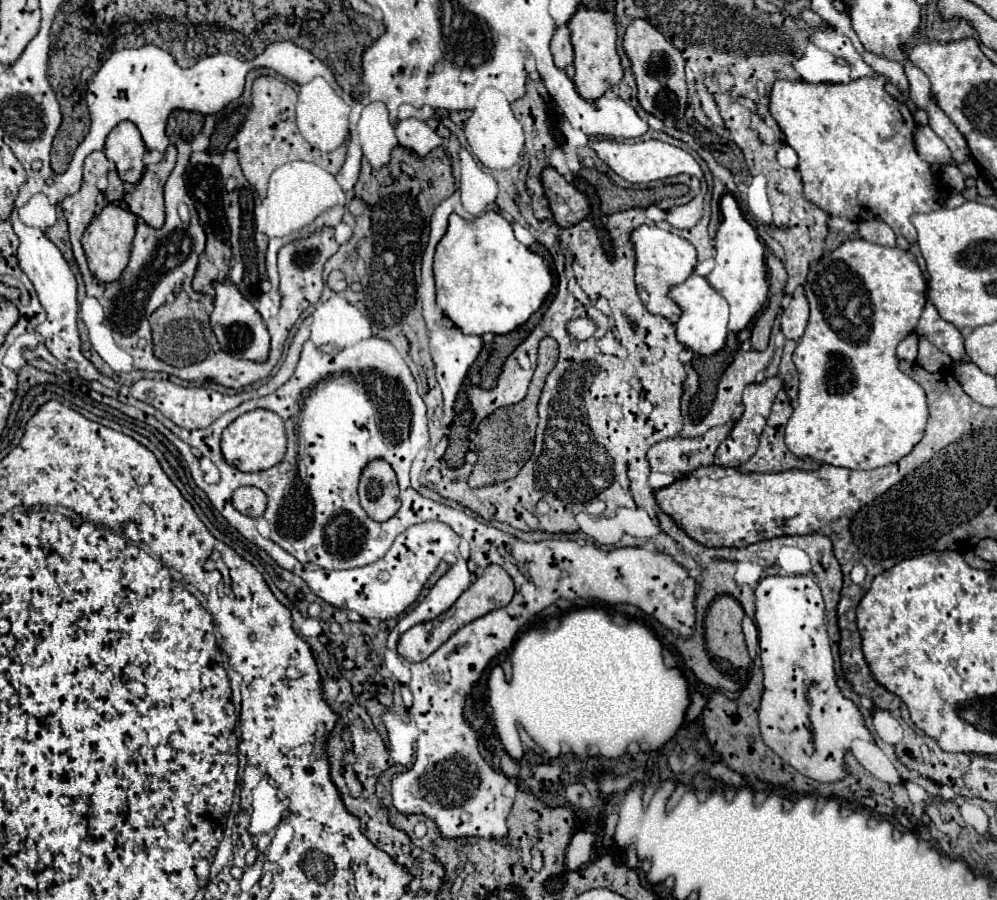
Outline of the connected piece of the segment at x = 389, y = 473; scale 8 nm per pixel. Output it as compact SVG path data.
M376 459L362 469L360 505L374 521L388 521L400 509L396 473L388 461Z

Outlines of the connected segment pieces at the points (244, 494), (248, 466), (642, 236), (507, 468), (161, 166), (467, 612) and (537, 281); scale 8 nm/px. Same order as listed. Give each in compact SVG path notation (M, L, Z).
M240 487L232 495L232 505L248 517L262 517L266 511L266 495L258 487Z
M254 409L234 419L222 433L224 459L240 471L264 471L278 465L286 453L286 431L280 415L268 409Z
M640 225L632 233L632 243L636 249L636 283L638 283L638 291L640 291L644 305L648 307L648 311L664 315L666 319L676 323L682 309L668 297L668 291L674 285L684 283L692 275L692 271L698 263L694 245L690 241L686 241L684 237L678 237L670 231L664 231L654 225Z
M546 337L540 343L538 349L538 367L536 373L532 377L528 395L522 403L516 403L512 407L502 407L496 413L492 413L488 419L484 419L476 431L474 441L474 451L478 453L478 463L474 465L474 471L468 479L470 487L484 487L484 485L494 485L500 481L508 481L512 477L518 475L518 471L522 469L522 463L528 461L528 457L532 455L534 449L534 435L536 435L536 425L538 425L538 399L544 387L544 377L548 377L548 373L554 369L556 365L556 357L558 357L558 343L552 337Z
M170 145L164 153L164 161L156 165L148 165L140 183L136 183L132 193L126 193L126 203L134 215L144 219L154 229L164 225L164 197L162 187L172 173L176 163L176 147Z
M490 565L484 569L482 577L478 577L478 581L474 581L460 597L458 601L446 611L442 613L440 617L432 619L432 621L424 621L424 623L418 623L414 625L412 629L408 629L400 641L398 641L398 653L406 659L406 661L412 661L412 663L418 663L418 661L424 661L428 659L446 639L450 639L460 627L464 627L466 623L494 611L494 609L500 609L500 607L506 607L510 603L510 599L514 597L514 583L512 583L512 577L500 567L500 565Z
M488 211L474 221L450 215L448 231L436 247L434 281L436 305L464 335L506 335L540 309L554 285L554 275L540 255L514 237L510 221Z

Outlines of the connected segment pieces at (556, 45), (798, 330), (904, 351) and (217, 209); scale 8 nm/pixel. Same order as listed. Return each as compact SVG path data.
M560 25L552 37L552 55L554 55L554 63L560 69L566 69L572 65L574 61L574 51L572 51L572 43L570 43L570 31L566 25Z
M802 293L792 297L792 301L784 309L784 315L780 321L782 321L782 333L786 339L798 341L802 337L806 323L808 323L808 301Z
M910 333L900 345L898 345L898 357L902 361L914 361L918 355L918 337Z
M192 153L190 165L186 169L186 187L198 211L200 225L206 233L206 249L204 253L200 253L200 263L198 263L192 287L194 291L214 295L212 281L224 281L228 277L232 253L230 253L230 229L228 229L224 209L222 209L222 177L220 177L218 167L214 167L208 153Z

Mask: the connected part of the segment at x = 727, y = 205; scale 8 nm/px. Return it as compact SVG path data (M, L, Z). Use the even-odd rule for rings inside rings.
M724 195L720 201L722 223L714 237L716 245L716 265L708 275L710 285L728 301L730 305L730 323L728 329L738 333L746 329L746 325L754 319L754 315L764 307L768 297L768 269L764 261L764 245L756 229L742 217L738 203L734 197Z

